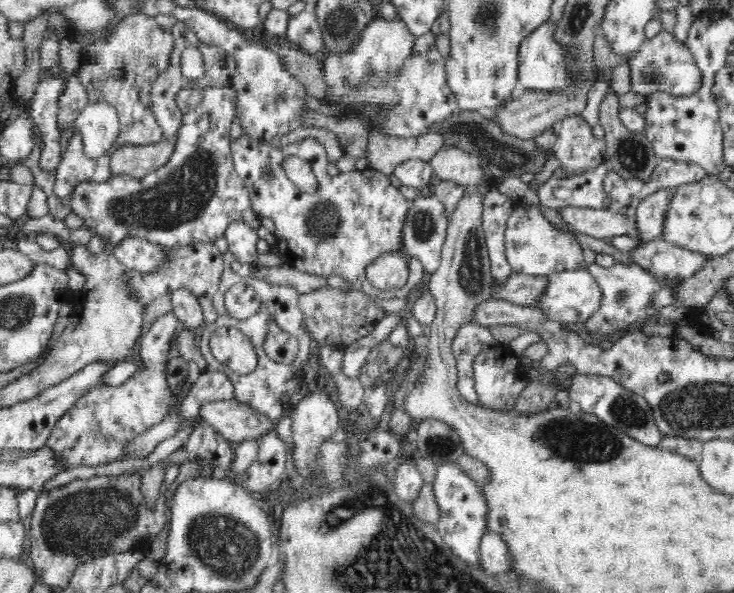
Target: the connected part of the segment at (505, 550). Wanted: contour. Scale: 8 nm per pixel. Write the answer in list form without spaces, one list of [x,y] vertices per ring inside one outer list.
[[[489,530],[486,533],[480,544],[480,553],[482,553],[487,574],[514,567],[512,549],[510,549],[506,537],[498,531]]]

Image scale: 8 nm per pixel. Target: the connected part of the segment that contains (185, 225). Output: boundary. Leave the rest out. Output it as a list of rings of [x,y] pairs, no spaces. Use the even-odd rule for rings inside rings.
[[[231,86],[204,88],[204,90],[201,88],[182,90],[182,92],[178,94],[177,101],[178,107],[183,111],[183,124],[178,132],[176,150],[174,150],[174,154],[172,154],[172,158],[170,158],[170,162],[168,162],[166,166],[162,166],[162,168],[158,169],[156,172],[144,176],[141,181],[130,175],[111,174],[106,180],[92,179],[92,177],[76,179],[69,188],[69,193],[64,201],[65,204],[68,205],[70,214],[76,216],[76,218],[82,218],[84,228],[86,228],[90,234],[96,236],[96,238],[104,244],[104,248],[109,248],[114,251],[118,246],[122,246],[122,242],[126,242],[126,240],[130,240],[130,238],[142,238],[148,242],[169,247],[189,246],[194,243],[210,243],[217,237],[223,236],[223,232],[231,222],[242,220],[242,211],[250,208],[248,190],[246,190],[243,178],[240,177],[238,171],[236,171],[236,165],[234,165],[231,151],[232,140],[230,139],[230,128],[232,128],[232,118],[234,118],[235,90]]]

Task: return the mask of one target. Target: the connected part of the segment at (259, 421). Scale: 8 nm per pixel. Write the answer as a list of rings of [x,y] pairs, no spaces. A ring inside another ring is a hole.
[[[236,398],[214,401],[200,408],[199,417],[205,424],[216,427],[233,446],[242,442],[258,442],[275,432],[278,420],[266,411]]]

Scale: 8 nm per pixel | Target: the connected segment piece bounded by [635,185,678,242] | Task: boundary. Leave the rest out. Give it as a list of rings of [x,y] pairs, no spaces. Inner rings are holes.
[[[668,185],[658,188],[643,198],[635,214],[638,227],[642,231],[640,240],[648,242],[662,234],[666,218],[668,218],[668,210],[672,206],[676,192],[678,192],[678,186]]]

